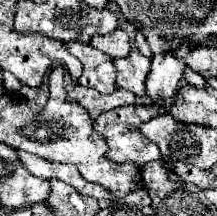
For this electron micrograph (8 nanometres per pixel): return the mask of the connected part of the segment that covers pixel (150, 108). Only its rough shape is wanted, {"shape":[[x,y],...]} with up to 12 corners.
{"shape":[[125,105],[95,119],[107,157],[139,163],[159,157],[139,125],[171,105]]}

